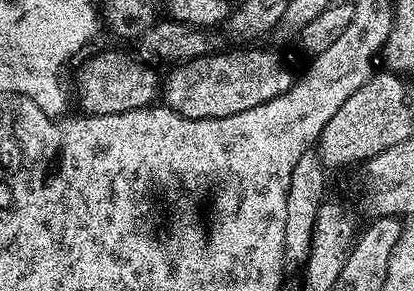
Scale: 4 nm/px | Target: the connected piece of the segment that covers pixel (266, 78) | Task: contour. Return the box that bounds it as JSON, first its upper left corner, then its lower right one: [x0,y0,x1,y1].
[161,51,293,119]

